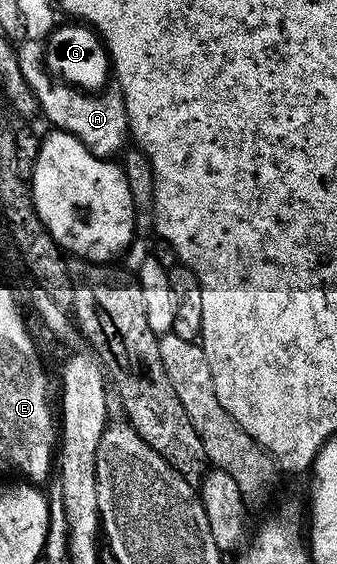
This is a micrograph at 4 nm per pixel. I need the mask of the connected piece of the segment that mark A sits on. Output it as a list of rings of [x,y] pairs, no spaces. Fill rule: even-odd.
[[[53,17],[43,24],[29,19],[26,23],[28,22],[27,27],[31,30],[31,39],[18,44],[18,58],[25,81],[31,86],[42,117],[44,115],[52,123],[52,128],[68,131],[70,135],[77,137],[77,141],[91,150],[93,157],[110,160],[122,149],[123,142],[129,139],[127,106],[123,100],[121,81],[115,77],[115,69],[99,73],[99,87],[85,87],[77,81],[67,79],[49,65],[51,43],[59,35],[61,18]]]

